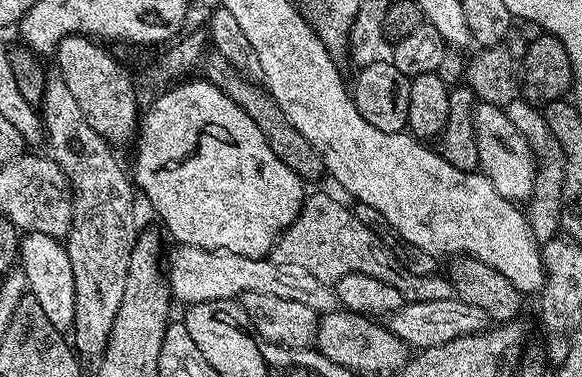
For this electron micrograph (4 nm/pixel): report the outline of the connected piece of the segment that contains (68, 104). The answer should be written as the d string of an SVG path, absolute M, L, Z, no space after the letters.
M59 77L49 78L46 93L38 105L40 118L44 121L46 147L50 157L66 173L68 182L72 184L72 224L66 236L71 268L74 271L74 297L76 312L71 330L76 333L75 342L97 343L108 342L110 329L114 325L114 317L118 317L118 309L122 305L122 293L126 293L126 273L130 269L130 253L136 243L138 226L136 215L132 212L132 191L134 183L129 172L116 160L113 144L101 137L97 131L82 117L82 109L78 100L70 93L66 81Z

